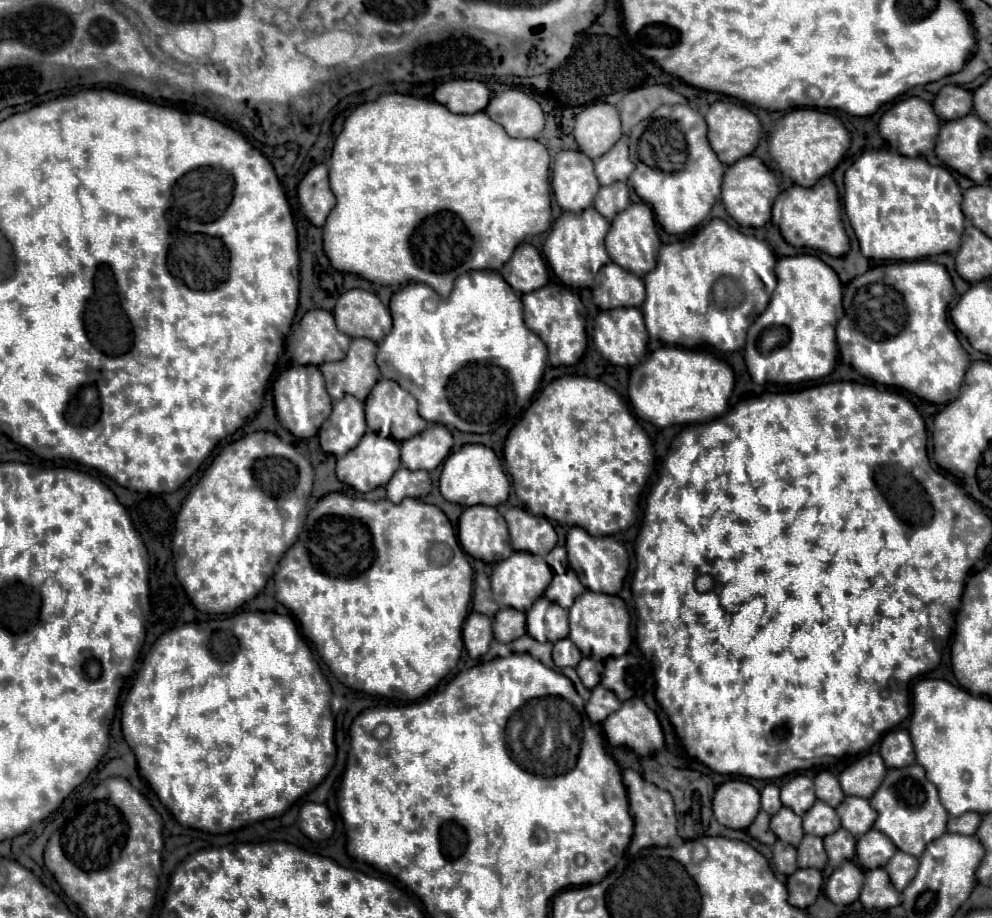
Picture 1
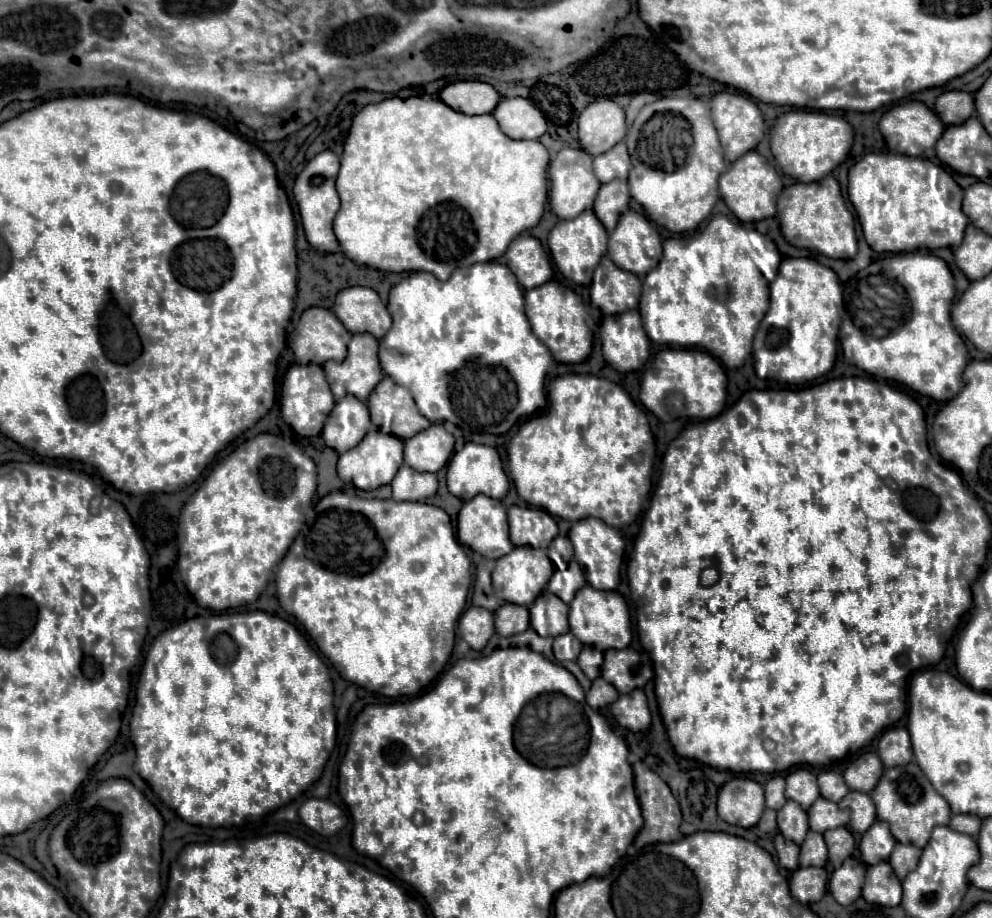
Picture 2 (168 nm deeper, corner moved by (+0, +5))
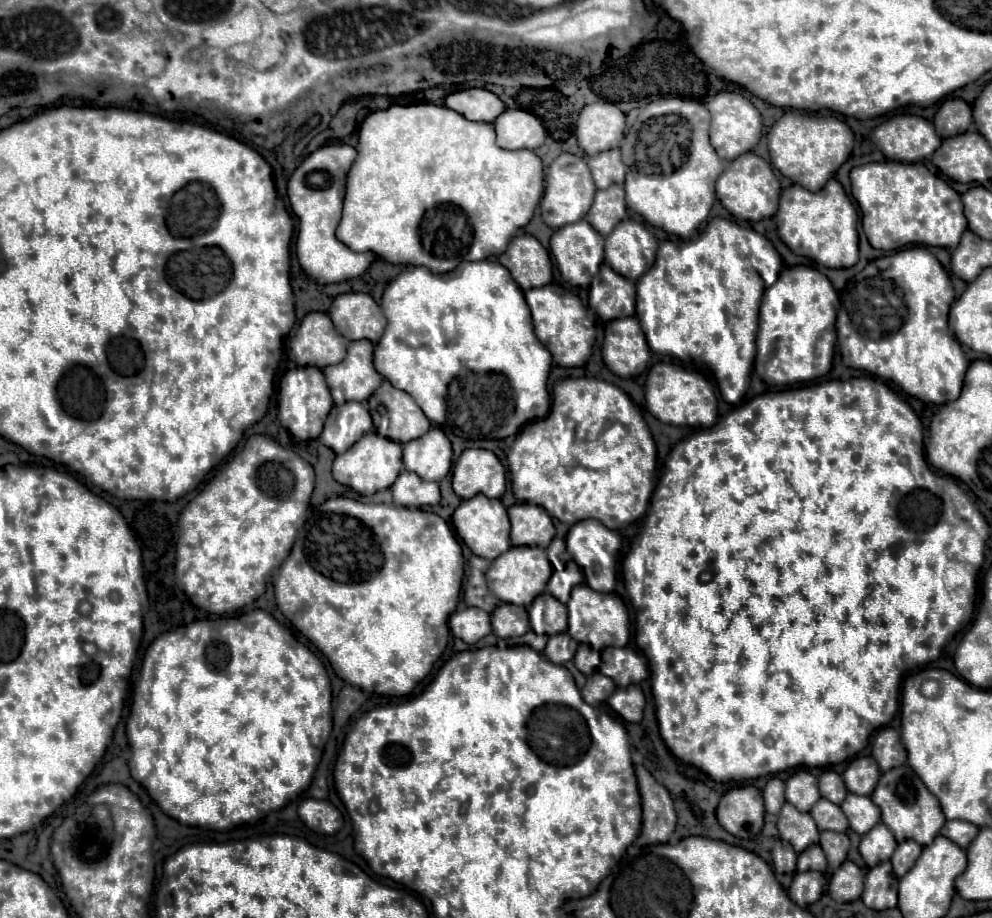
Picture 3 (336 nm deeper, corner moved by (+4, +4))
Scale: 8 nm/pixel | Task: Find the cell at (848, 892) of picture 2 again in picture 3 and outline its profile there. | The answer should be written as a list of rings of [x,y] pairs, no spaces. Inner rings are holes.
[[[846,860],[830,878],[828,892],[836,902],[858,900],[864,888],[864,872],[850,860]]]

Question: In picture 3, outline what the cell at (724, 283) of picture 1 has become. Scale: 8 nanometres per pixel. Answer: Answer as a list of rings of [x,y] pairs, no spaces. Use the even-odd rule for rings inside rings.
[[[712,218],[700,238],[688,242],[664,240],[660,244],[654,266],[636,282],[636,318],[640,320],[646,340],[656,354],[672,356],[676,360],[694,362],[708,368],[722,398],[730,404],[736,404],[750,386],[750,370],[756,356],[758,308],[764,292],[764,282],[766,286],[772,286],[778,280],[780,270],[782,258],[768,238],[752,230],[748,248],[744,230],[736,222],[726,218]],[[764,250],[772,250],[772,254],[768,254],[768,258],[772,258],[772,274],[764,274],[764,278],[760,278],[760,254],[764,254]]]

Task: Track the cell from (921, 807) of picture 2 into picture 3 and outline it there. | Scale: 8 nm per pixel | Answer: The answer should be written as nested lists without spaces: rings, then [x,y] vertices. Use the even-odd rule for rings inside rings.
[[[900,766],[900,768],[892,768],[892,770],[884,772],[872,794],[872,802],[876,806],[880,806],[882,822],[892,830],[896,842],[914,840],[922,846],[928,846],[934,842],[934,838],[938,836],[940,828],[946,822],[936,796],[930,794],[930,790],[914,774],[914,770],[910,766]]]

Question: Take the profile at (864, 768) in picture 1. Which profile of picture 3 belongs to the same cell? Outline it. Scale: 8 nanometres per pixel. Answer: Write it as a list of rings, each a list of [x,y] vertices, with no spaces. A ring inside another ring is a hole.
[[[872,756],[856,758],[844,772],[846,788],[854,794],[864,794],[864,796],[872,794],[878,778],[880,778],[880,768],[876,766],[876,760]]]

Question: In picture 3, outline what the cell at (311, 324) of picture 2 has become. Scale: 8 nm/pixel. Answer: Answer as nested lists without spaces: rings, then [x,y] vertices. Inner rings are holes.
[[[310,312],[300,322],[292,338],[292,354],[300,366],[324,368],[340,362],[346,354],[348,340],[336,332],[332,320],[324,312]]]

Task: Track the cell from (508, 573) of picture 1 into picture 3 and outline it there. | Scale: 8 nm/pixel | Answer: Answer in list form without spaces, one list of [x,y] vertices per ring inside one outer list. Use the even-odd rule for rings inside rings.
[[[512,546],[508,552],[500,554],[486,572],[488,588],[492,594],[502,600],[516,606],[530,606],[532,600],[544,592],[548,578],[552,576],[552,564],[548,562],[546,550],[540,550],[536,546]]]

